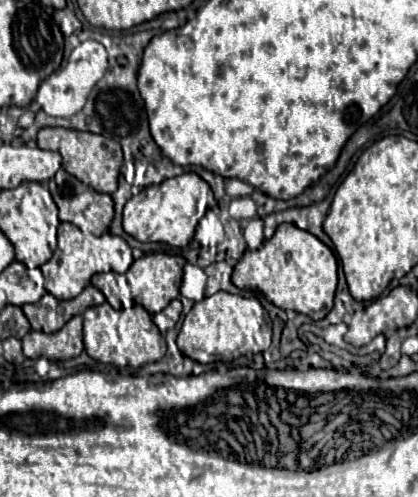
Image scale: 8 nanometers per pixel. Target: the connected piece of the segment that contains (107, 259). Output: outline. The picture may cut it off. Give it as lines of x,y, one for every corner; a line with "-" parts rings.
61,222
58,226
58,248
54,250
54,256
41,267
42,274
46,278
46,290
56,296
58,300
70,300
76,298
88,284
90,278
98,272
126,272
130,264
134,262
132,250
120,236
114,234
82,234
75,225
68,222

